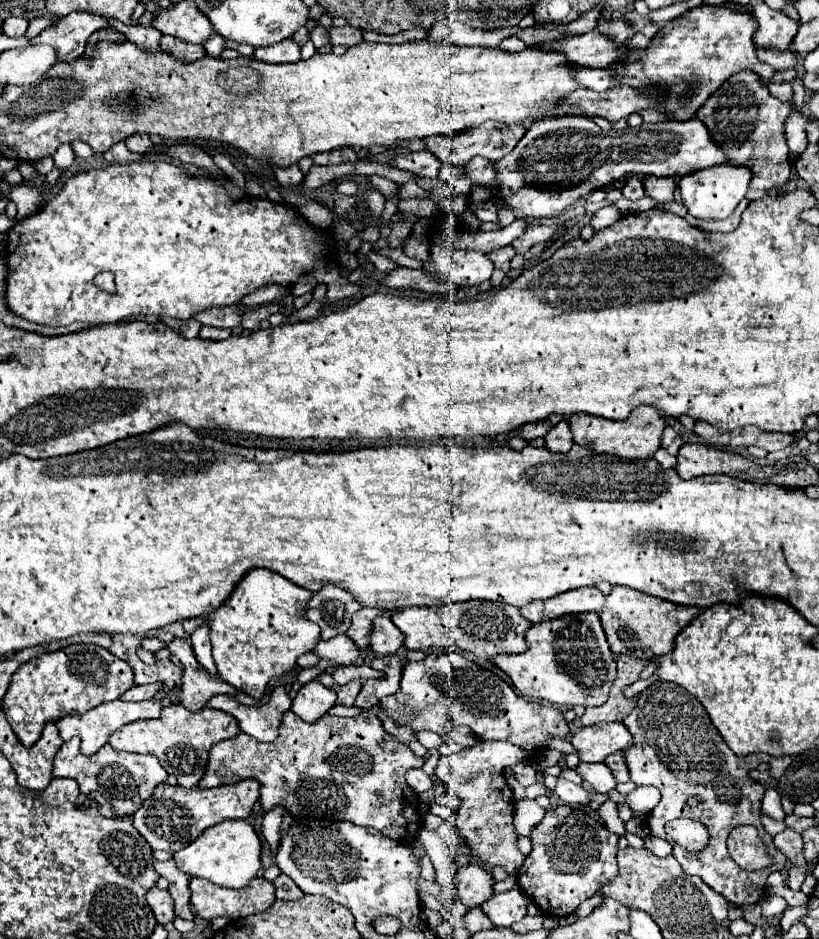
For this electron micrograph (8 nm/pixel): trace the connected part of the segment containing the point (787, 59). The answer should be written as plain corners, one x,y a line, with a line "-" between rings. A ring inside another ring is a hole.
757,49
757,59
761,63
771,65
775,71
781,69
789,69
797,65
797,55
793,55
791,51
771,51
771,49

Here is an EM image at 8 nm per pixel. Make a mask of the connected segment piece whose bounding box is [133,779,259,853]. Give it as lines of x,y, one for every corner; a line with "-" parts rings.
241,779
233,785
221,785
215,789
183,789
181,785
161,783
155,787
155,793
149,801
145,801
133,815
133,827
145,837
151,849
179,851
191,841
197,839
207,827
221,823
223,819
245,819
251,815
255,801
259,799
259,783
257,779

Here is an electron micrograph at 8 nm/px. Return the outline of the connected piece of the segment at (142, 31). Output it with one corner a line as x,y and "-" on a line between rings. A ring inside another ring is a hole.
121,21
117,23
111,23
113,29
121,31
127,35
129,41
137,43
143,51
149,51
149,53
157,53
161,51
161,31
153,29
153,27
141,27
141,25
125,25

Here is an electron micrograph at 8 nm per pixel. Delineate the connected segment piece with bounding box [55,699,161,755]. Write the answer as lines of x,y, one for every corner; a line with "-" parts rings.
151,699
151,701
141,701
141,703
127,703
127,701
109,701
109,703
103,703
95,709
89,709
87,713
83,715
67,715
67,717
61,717
59,721
55,721
63,741
69,741
71,737
79,737
81,739
81,753
83,755
93,755
99,751
101,745
107,743
107,737
117,731
119,727
123,727
125,723
133,723
133,721
139,721
139,719
155,719
161,711
161,701
159,699

